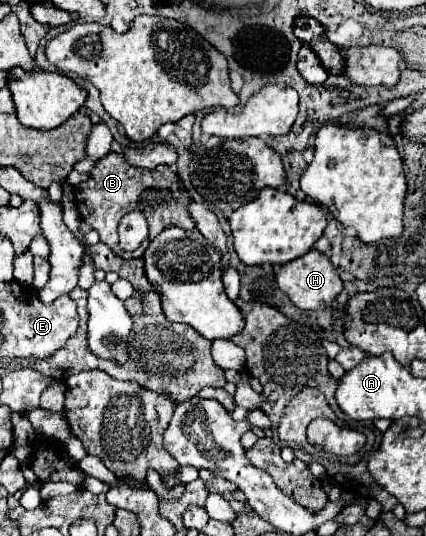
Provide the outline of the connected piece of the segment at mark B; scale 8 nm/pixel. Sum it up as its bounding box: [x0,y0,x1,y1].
[74,152,194,260]

